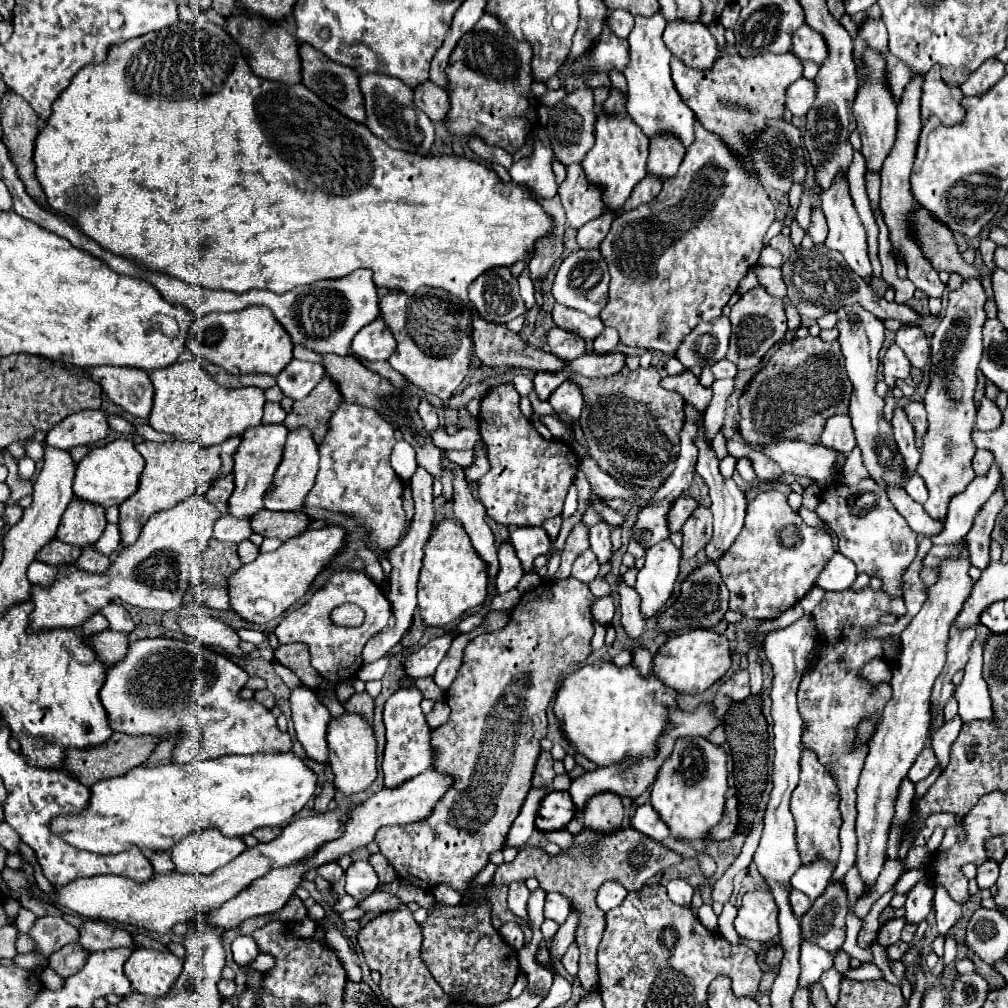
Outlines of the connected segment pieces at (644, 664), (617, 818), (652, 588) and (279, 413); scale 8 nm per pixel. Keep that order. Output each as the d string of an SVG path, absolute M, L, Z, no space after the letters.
M637 649L633 651L633 665L641 671L641 675L649 675L651 673L651 653L647 649Z
M601 791L593 795L593 799L589 797L583 809L583 819L585 819L585 827L589 829L601 833L615 831L623 823L621 797L611 791Z
M667 537L647 549L647 559L637 575L635 589L641 595L641 613L651 617L671 597L679 573L681 551Z
M267 403L265 405L265 415L263 415L263 423L283 423L287 417L285 409L281 407L281 403Z

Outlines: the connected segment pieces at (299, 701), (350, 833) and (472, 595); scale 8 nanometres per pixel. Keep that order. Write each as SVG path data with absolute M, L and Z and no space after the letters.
M299 685L291 691L291 711L297 739L307 751L307 755L321 763L327 761L329 751L325 743L325 727L331 719L327 707L319 703L311 687Z
M429 769L429 771L421 773L421 775L415 775L415 777L407 779L407 781L403 781L399 787L393 787L393 789L385 787L379 793L371 795L365 803L361 803L361 807L355 809L355 813L351 815L351 821L347 823L345 833L341 835L341 839L335 839L333 843L325 843L325 847L321 847L321 851L317 851L317 859L313 859L315 861L313 869L319 867L321 863L335 861L341 855L351 853L353 849L371 843L375 833L377 833L377 829L383 827L383 825L409 825L409 823L417 823L417 821L427 819L433 813L433 809L439 803L439 799L453 787L453 783L455 783L453 775Z
M443 519L425 545L423 567L419 575L419 613L425 625L443 627L457 621L469 609L481 605L487 597L487 563L473 549L461 523Z

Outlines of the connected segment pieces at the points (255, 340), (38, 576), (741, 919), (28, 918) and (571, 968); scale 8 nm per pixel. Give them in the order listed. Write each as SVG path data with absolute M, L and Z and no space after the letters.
M247 307L241 311L217 311L195 321L187 347L201 359L223 367L233 375L263 373L277 377L281 369L293 359L293 341L285 327L273 319L267 307Z
M33 561L27 569L27 578L37 585L49 585L55 579L55 575L57 575L57 567L49 567L37 561Z
M755 889L743 895L735 917L735 931L739 937L757 943L769 943L779 935L777 903L767 889Z
M19 909L19 915L15 919L15 927L21 931L21 933L27 933L31 929L31 923L35 921L37 917L31 913L31 911L25 911L25 909Z
M573 943L573 945L569 947L569 951L563 955L561 963L563 963L563 967L565 967L573 977L579 973L579 947L577 947L577 943Z

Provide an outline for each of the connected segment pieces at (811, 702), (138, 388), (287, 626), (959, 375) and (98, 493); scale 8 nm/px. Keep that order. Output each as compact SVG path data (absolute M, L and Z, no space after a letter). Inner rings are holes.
M869 585L861 591L827 591L823 601L815 607L813 619L819 631L821 639L821 651L819 661L815 667L805 673L801 685L799 685L799 713L805 721L803 731L803 749L813 751L819 757L819 763L823 763L829 773L833 775L839 793L841 793L841 855L833 873L833 881L839 881L845 877L849 867L855 861L857 851L857 837L855 837L855 799L857 799L857 785L859 775L863 769L863 761L867 757L867 743L855 743L857 741L857 727L865 719L873 719L875 725L879 725L885 705L889 703L889 683L873 685L863 675L861 669L865 663L873 659L885 659L883 643L899 645L897 637L871 637L867 631L879 625L879 619L887 613L893 613L901 617L905 613L905 605L901 597L891 597L887 591L871 589Z
M98 366L85 369L101 385L105 395L135 417L147 417L153 405L153 385L149 375L133 367Z
M347 571L347 573L335 573L329 583L319 589L309 603L303 607L295 609L293 613L287 613L279 627L275 629L275 635L279 643L293 643L301 641L309 645L311 653L311 665L313 669L327 679L329 683L337 685L345 679L351 679L359 667L363 665L361 661L361 651L363 645L379 631L387 627L387 621L391 617L391 603L387 601L385 593L375 585L369 575L359 573L359 571ZM343 603L355 603L365 611L365 623L361 627L341 627L331 621L331 611Z
M979 279L963 281L959 289L949 293L949 305L931 339L929 387L925 393L929 429L923 435L921 459L915 471L925 479L929 489L929 499L923 507L933 519L943 519L949 501L965 491L965 487L975 479L975 471L971 467L971 459L977 449L971 437L975 429L973 391L983 351L983 325L987 321L983 309L985 301L987 297Z
M115 439L103 447L93 447L77 465L77 473L73 479L73 495L103 507L121 505L125 499L129 499L129 495L137 491L143 469L145 469L143 455L135 451L135 445L127 439Z

